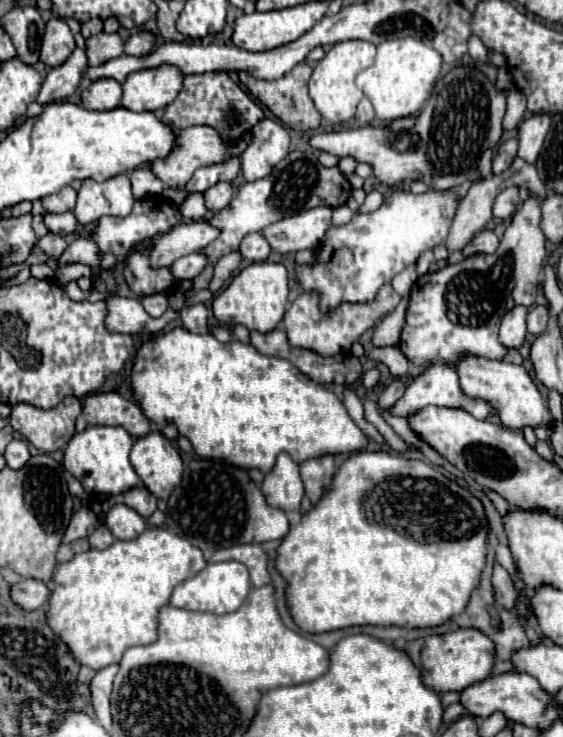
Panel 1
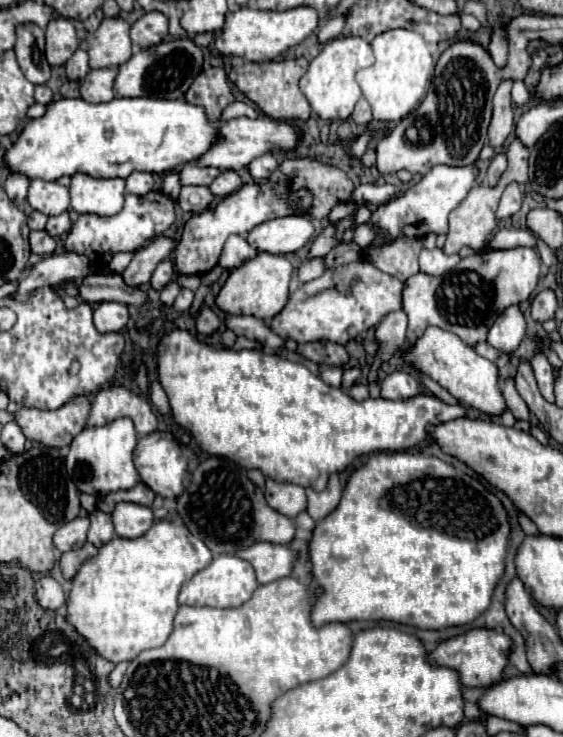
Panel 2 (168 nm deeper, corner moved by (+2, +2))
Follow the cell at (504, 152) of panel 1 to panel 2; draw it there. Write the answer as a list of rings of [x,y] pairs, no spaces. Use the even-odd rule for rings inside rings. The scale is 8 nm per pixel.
[[[503,152],[495,154],[495,156],[491,158],[489,170],[487,170],[487,184],[489,184],[489,186],[495,186],[497,180],[499,180],[499,176],[505,172],[505,168],[507,168],[507,158],[505,158],[505,154],[503,154]]]

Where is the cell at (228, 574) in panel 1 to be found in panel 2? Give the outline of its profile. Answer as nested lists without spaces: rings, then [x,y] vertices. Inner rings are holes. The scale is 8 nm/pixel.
[[[215,556],[213,562],[205,570],[197,572],[189,582],[185,582],[185,586],[181,586],[179,604],[211,606],[211,608],[237,608],[251,598],[251,594],[257,586],[259,584],[255,580],[255,572],[253,572],[253,566],[249,566],[249,562],[245,562],[237,556]]]

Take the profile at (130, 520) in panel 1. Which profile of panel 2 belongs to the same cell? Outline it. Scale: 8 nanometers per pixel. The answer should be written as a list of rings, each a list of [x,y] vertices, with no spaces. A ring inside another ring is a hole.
[[[119,502],[113,510],[115,534],[121,538],[139,538],[153,524],[151,508],[137,506],[133,502]]]

